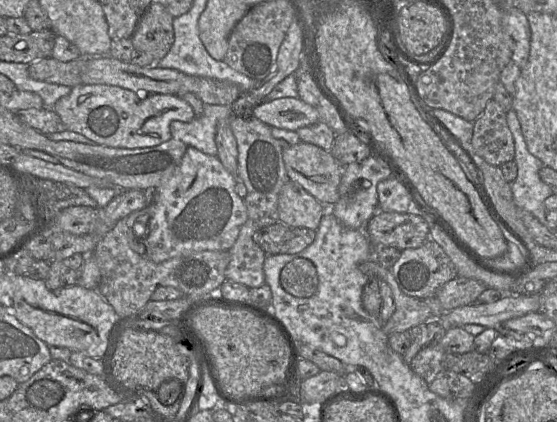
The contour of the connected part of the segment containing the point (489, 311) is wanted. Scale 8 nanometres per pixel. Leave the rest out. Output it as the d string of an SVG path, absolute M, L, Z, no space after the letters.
M539 294L505 296L492 303L475 302L455 308L439 316L439 322L446 328L479 324L486 328L499 329L511 318L520 317L540 309Z

